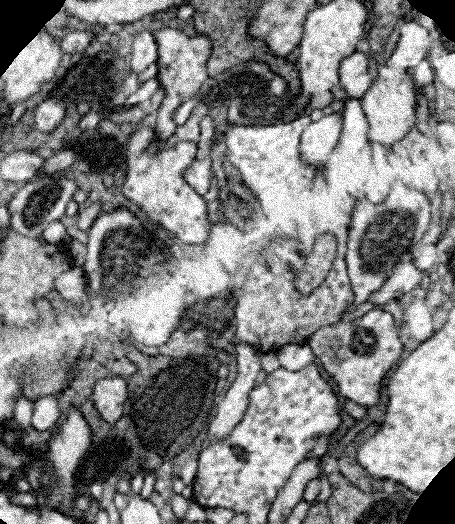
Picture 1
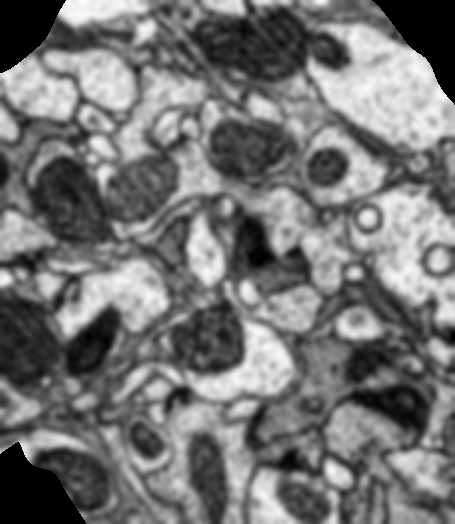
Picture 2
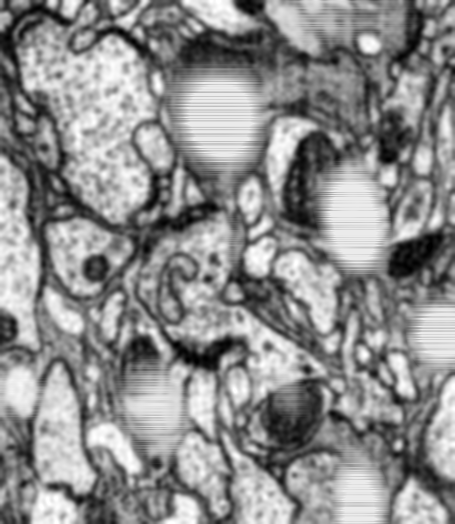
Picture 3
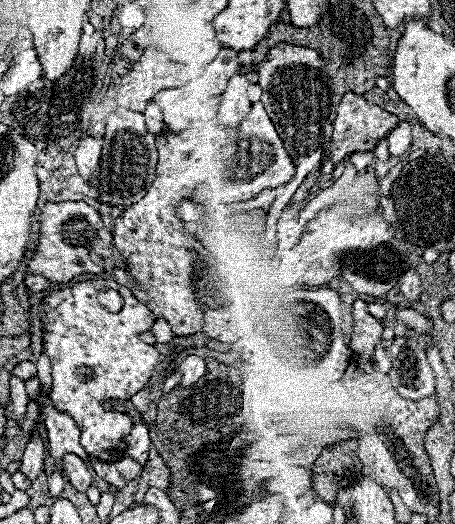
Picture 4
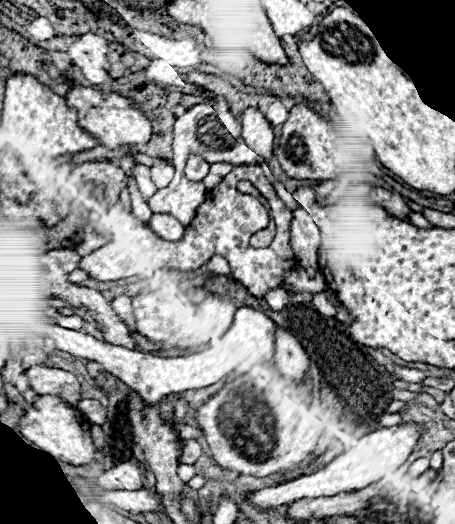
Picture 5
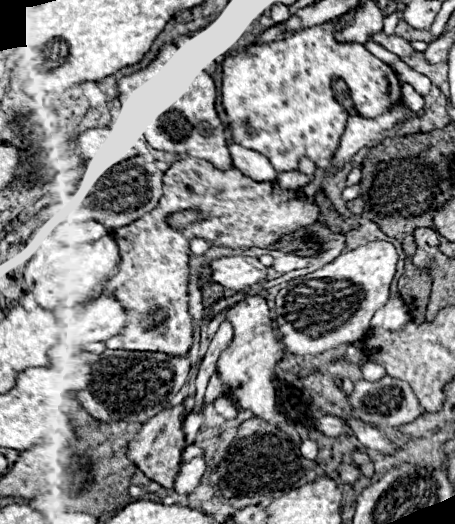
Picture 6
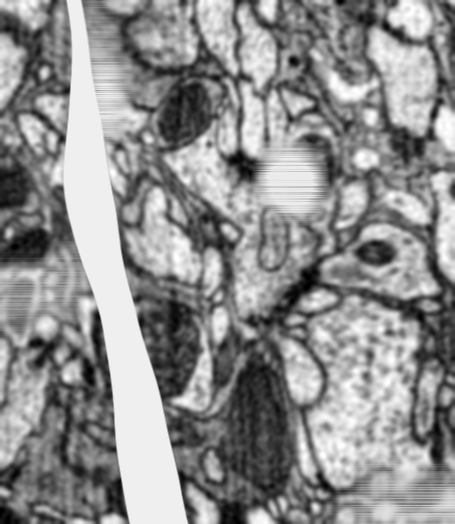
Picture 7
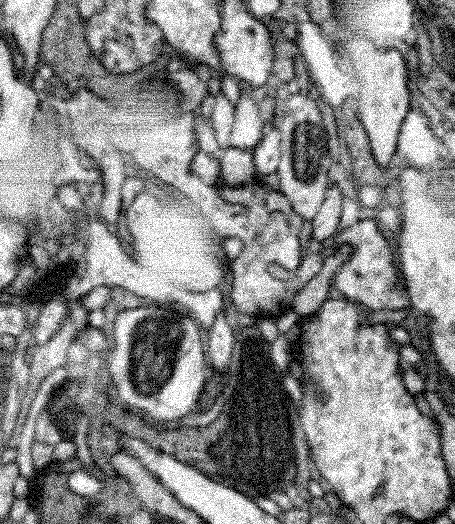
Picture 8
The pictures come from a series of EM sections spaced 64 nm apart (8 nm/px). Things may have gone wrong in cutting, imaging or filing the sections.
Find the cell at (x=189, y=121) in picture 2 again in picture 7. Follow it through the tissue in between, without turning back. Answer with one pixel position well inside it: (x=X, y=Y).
(x=276, y=120)

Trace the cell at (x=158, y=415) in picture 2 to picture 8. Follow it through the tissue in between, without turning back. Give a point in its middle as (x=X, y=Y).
(x=78, y=354)

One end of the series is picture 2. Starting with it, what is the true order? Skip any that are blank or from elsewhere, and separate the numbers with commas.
2, 4, 6, 1, 7, 3, 8, 5

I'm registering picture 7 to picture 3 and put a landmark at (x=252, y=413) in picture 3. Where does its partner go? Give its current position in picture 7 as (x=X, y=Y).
(x=217, y=114)

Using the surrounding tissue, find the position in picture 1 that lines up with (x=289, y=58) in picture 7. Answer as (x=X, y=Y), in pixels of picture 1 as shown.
(x=417, y=142)

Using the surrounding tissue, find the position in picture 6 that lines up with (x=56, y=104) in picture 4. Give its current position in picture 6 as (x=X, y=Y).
(x=32, y=149)

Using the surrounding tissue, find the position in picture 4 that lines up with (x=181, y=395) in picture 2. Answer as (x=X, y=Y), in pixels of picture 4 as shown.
(x=354, y=354)

